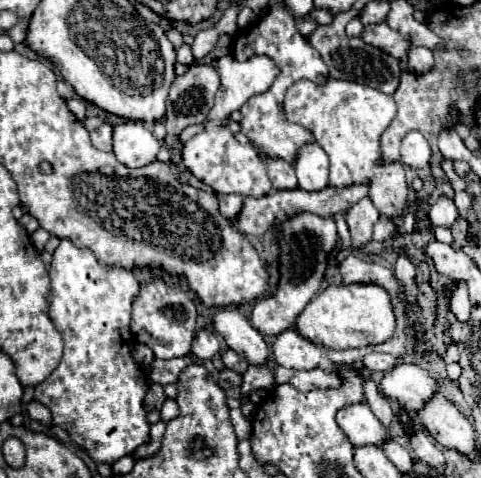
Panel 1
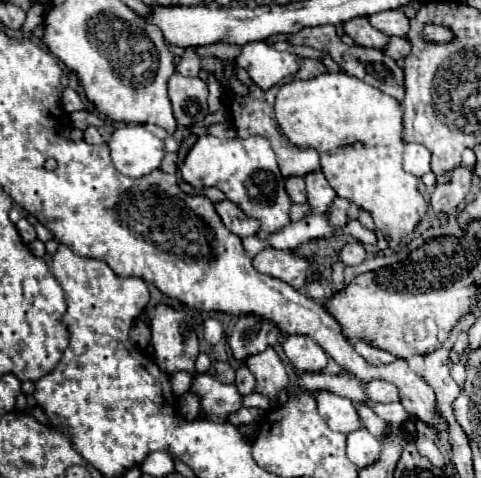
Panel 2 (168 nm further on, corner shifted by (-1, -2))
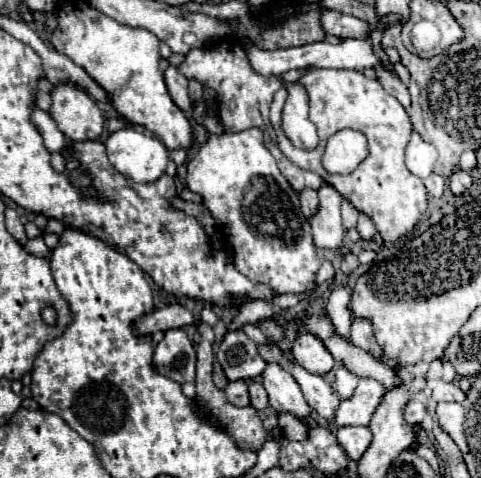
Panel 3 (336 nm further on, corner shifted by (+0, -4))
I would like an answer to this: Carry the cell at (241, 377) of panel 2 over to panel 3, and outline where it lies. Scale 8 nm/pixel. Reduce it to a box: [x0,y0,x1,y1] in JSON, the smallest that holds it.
[249,380,269,410]

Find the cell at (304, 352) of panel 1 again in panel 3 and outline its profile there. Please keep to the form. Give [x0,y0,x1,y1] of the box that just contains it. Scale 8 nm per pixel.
[291,332,335,374]

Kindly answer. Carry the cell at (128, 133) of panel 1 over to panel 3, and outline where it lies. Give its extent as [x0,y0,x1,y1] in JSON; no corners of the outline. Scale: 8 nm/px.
[105,128,169,182]

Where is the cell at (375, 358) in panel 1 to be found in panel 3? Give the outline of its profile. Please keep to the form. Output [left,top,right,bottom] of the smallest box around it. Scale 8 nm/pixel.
[351,318,383,358]

